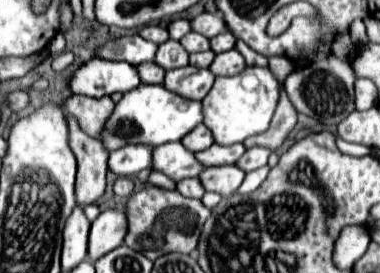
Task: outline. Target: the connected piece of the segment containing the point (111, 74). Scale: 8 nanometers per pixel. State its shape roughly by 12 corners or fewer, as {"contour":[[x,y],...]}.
{"contour":[[91,59],[71,79],[89,97],[127,93],[139,85],[137,67]]}

